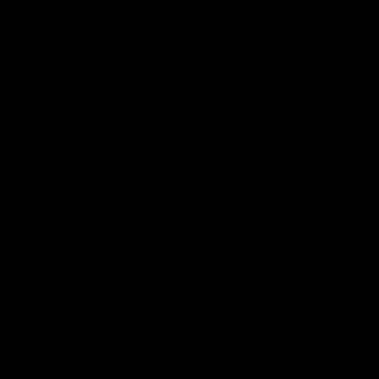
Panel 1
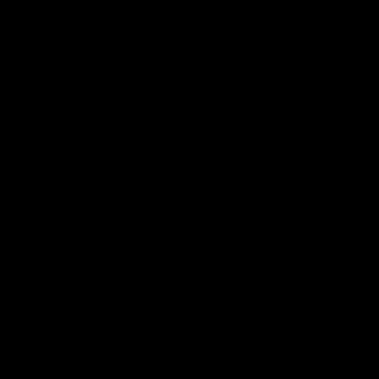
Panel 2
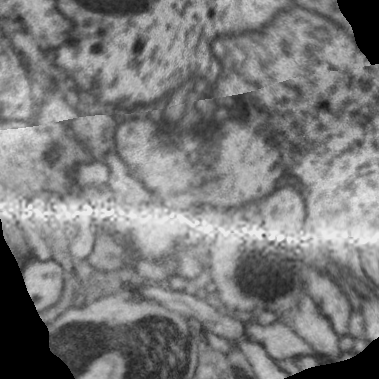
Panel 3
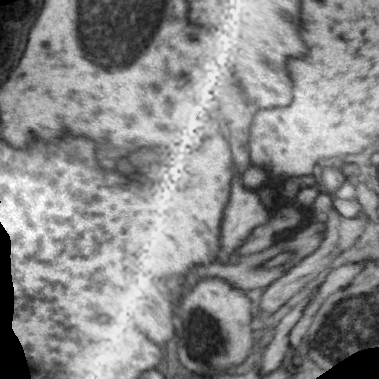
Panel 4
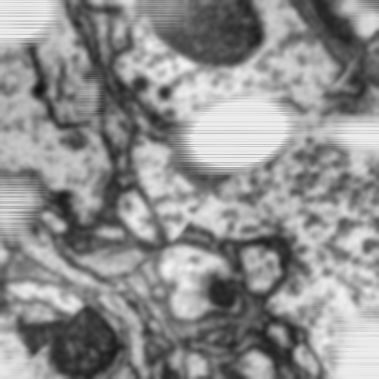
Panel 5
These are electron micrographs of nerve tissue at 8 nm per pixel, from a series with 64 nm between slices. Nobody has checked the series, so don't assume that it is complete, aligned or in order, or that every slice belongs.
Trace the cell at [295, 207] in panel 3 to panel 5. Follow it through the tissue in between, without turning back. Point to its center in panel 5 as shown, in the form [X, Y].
[263, 267]

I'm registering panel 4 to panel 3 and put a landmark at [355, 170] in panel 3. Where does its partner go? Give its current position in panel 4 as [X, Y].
[78, 294]

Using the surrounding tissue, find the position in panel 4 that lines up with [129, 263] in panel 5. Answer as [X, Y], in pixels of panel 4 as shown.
[253, 276]

